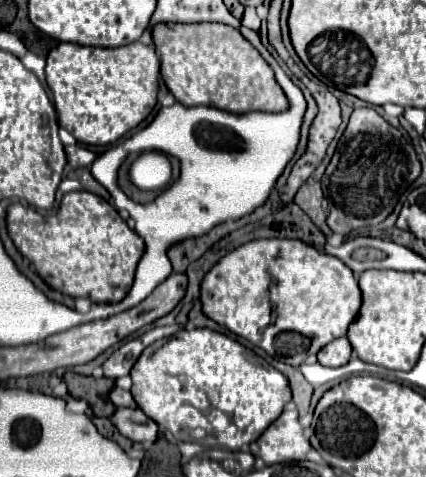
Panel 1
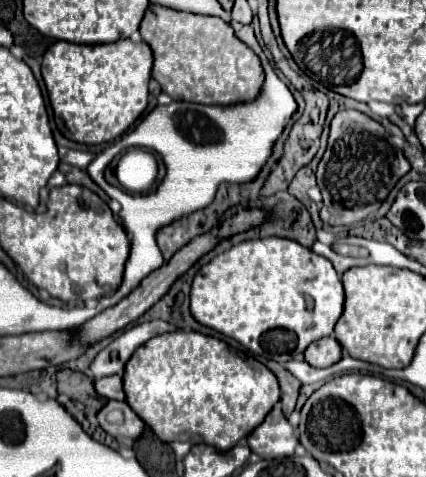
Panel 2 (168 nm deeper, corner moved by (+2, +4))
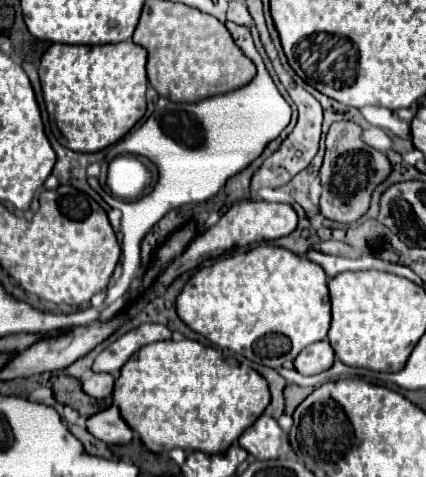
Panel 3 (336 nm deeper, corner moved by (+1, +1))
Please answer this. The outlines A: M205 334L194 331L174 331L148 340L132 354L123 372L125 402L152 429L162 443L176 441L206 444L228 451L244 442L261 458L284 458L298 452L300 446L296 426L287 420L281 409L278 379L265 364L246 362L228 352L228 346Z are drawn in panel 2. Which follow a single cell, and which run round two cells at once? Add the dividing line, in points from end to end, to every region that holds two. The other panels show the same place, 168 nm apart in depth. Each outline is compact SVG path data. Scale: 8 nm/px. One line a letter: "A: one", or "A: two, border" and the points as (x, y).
A: two, border (278, 403), (270, 409), (260, 423), (245, 437), (244, 441)

